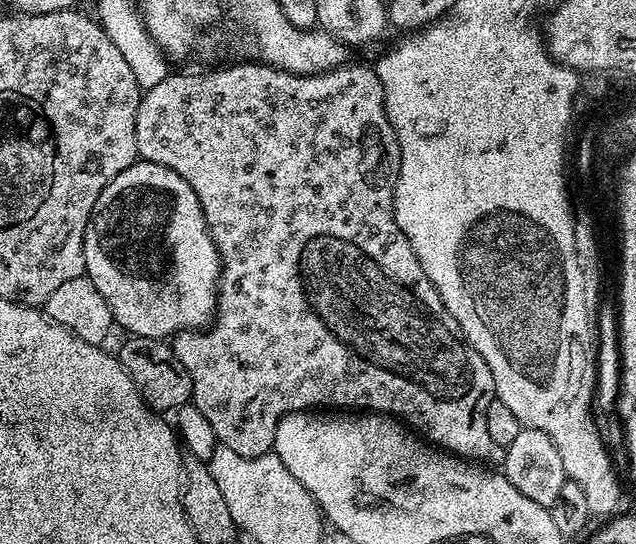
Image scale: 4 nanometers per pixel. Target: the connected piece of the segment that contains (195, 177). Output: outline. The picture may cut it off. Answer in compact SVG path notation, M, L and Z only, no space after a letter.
M257 61L249 62L238 63L235 67L222 67L219 71L208 72L207 75L175 75L175 73L169 73L152 88L143 90L142 100L136 109L136 149L138 150L139 160L164 165L168 169L172 169L172 173L180 173L180 177L184 177L184 181L188 181L188 185L192 185L192 193L196 193L196 197L200 201L200 209L204 213L210 236L218 250L218 260L222 263L222 275L218 278L218 309L214 322L205 329L180 331L172 339L176 357L180 357L180 365L184 365L184 369L188 369L188 377L192 381L192 404L204 415L205 420L212 425L217 442L221 446L232 449L232 453L236 453L240 457L248 457L249 459L271 454L276 425L283 417L290 415L293 411L365 409L370 413L393 415L395 419L413 428L421 438L449 451L452 455L457 455L467 461L477 461L482 465L501 464L504 448L496 445L496 441L492 441L492 436L488 434L488 425L484 418L484 413L488 413L488 405L496 397L494 382L492 381L492 369L488 369L488 365L484 365L484 357L480 357L480 353L476 353L476 349L472 349L462 340L462 330L460 325L456 325L456 317L452 317L452 313L448 313L440 293L432 285L428 273L424 273L424 269L412 249L410 239L400 229L400 225L394 223L394 190L400 173L400 145L396 133L388 121L388 113L384 105L384 89L380 85L380 77L375 73L373 66L370 65L367 65L367 67L343 65L331 71L316 73L315 75L293 75L283 71L280 67L272 67L269 64Z

